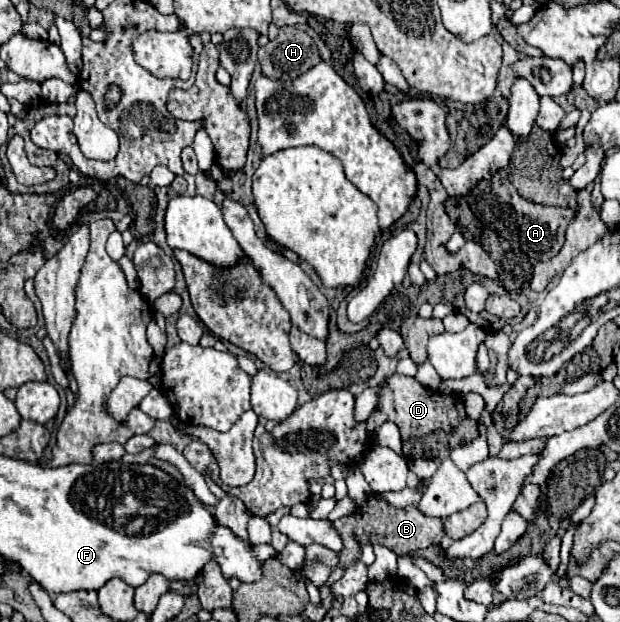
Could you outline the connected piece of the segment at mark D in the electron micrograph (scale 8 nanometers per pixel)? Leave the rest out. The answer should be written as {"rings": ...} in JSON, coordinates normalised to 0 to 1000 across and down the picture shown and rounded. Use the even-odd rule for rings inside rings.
{"rings":[[[637,600],[618,616],[611,648],[592,674],[592,686],[595,693],[603,695],[618,678],[634,677],[647,690],[650,706],[656,709],[663,703],[685,703],[692,696],[702,696],[705,690],[734,693],[734,686],[750,670],[753,667],[750,667],[747,641],[740,635],[718,635],[718,632],[708,632],[698,625],[685,625],[669,606]],[[718,648],[721,648],[721,654],[718,654]]]}

